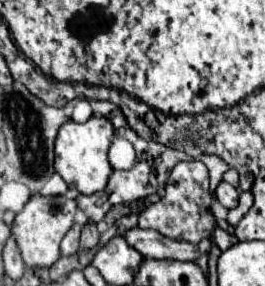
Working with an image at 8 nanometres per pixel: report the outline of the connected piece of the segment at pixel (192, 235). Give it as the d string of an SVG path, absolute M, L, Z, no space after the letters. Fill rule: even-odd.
M190 161L190 163L178 163L164 185L164 197L144 209L138 217L138 227L142 229L154 229L174 241L186 241L186 243L200 243L204 237L210 237L214 231L214 217L210 213L212 193L208 185L208 169L202 161Z

